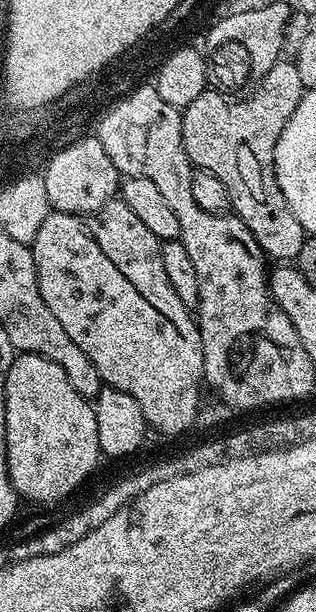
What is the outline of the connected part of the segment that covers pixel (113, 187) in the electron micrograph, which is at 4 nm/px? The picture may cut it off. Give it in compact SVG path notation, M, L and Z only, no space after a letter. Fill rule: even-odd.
M80 136L61 145L47 161L48 167L42 170L42 177L46 184L46 200L55 213L93 214L117 197L122 175L114 168L114 160L106 156L106 148L102 148L99 137Z

